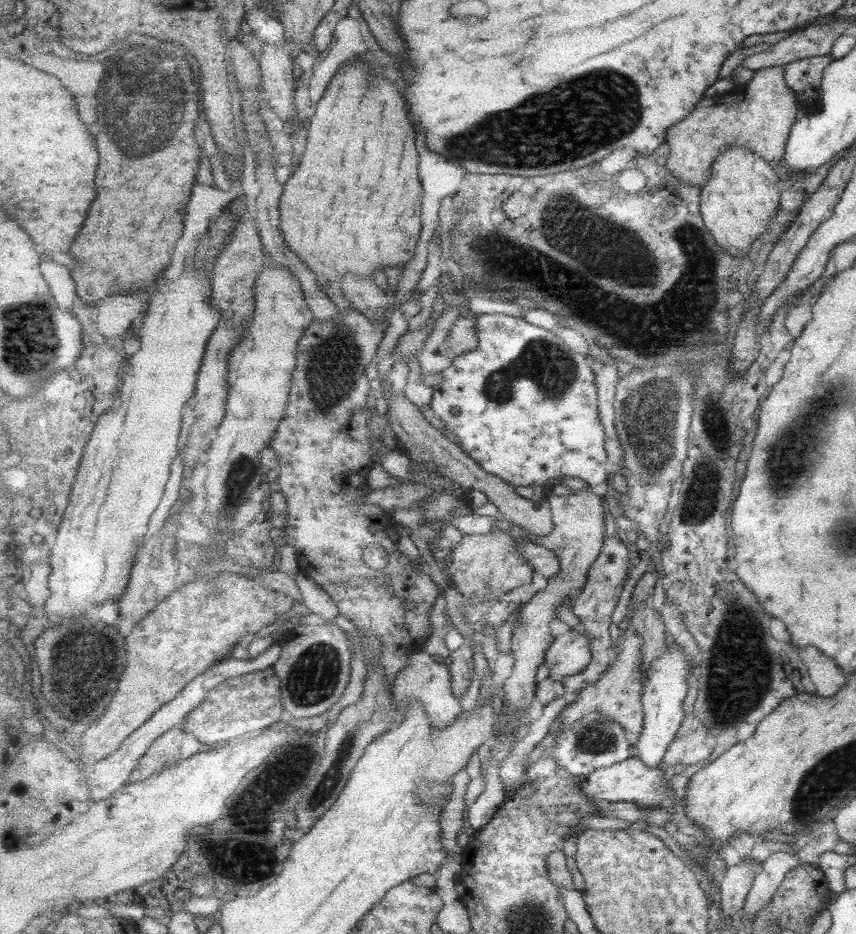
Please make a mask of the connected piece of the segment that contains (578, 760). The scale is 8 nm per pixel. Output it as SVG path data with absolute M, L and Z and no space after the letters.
M592 712L558 736L553 752L555 760L567 772L571 772L576 778L586 779L591 773L597 772L597 768L611 768L631 759L631 747L635 748L627 740L625 728L602 712Z

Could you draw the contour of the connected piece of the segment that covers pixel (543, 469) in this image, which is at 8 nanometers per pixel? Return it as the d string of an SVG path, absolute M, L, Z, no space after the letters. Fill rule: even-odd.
M483 314L476 321L477 332L479 332L479 347L471 350L463 356L454 358L451 367L446 368L442 375L442 381L433 386L433 395L430 406L434 414L441 419L446 428L456 436L457 444L464 451L473 457L488 473L500 476L503 480L517 486L529 486L537 484L546 489L551 489L554 485L551 482L558 482L560 476L572 476L586 480L590 485L603 484L607 482L607 476L615 471L615 466L610 459L606 449L606 429L602 424L598 405L598 384L596 374L589 367L589 359L575 350L571 350L556 331L545 330L524 318L515 316L505 316L505 314Z

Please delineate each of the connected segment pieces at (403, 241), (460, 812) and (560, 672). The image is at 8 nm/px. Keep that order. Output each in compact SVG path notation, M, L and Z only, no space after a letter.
M367 51L356 54L338 69L338 73L331 80L324 96L317 102L315 114L309 118L310 127L307 130L306 147L298 158L300 162L290 178L283 184L284 193L280 202L282 235L286 245L317 275L319 287L323 290L327 289L327 285L341 288L343 277L349 273L357 277L372 278L375 271L384 270L385 266L404 266L415 256L415 246L421 236L421 190L423 188L421 188L421 180L417 174L419 172L419 150L417 150L417 132L414 121L410 118L410 108L405 104L405 98L401 96L399 88L389 80L377 79L370 74L368 64L366 64L367 56L369 56Z
M467 770L455 773L452 798L445 802L441 827L443 827L442 843L447 857L460 854L463 847L457 844L459 834L467 825L466 795L469 774Z
M583 628L569 629L557 634L546 651L550 678L561 680L583 672L592 661L590 634Z

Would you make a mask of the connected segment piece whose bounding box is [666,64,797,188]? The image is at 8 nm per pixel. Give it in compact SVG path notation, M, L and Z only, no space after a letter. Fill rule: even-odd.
M786 65L757 71L746 85L738 85L725 94L704 97L695 110L667 129L671 154L668 169L686 184L703 188L712 176L716 158L730 146L751 147L769 164L783 158L784 146L797 112L794 90L785 83Z

